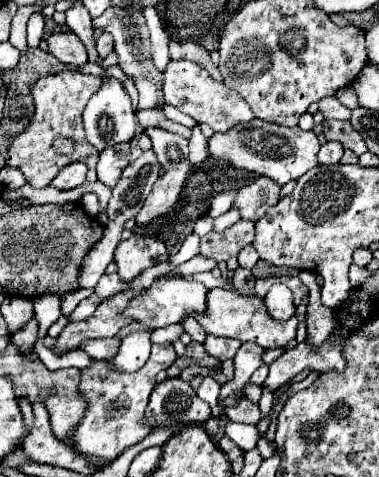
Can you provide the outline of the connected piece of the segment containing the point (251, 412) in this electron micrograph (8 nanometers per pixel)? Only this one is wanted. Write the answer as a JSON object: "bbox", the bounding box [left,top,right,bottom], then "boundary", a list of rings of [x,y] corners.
{"bbox":[225,398,261,424],"boundary":[[[243,398],[237,406],[233,408],[227,408],[225,410],[227,418],[233,420],[233,422],[245,422],[245,424],[257,424],[261,420],[261,412],[259,412],[259,406],[249,402],[247,398]]]}

